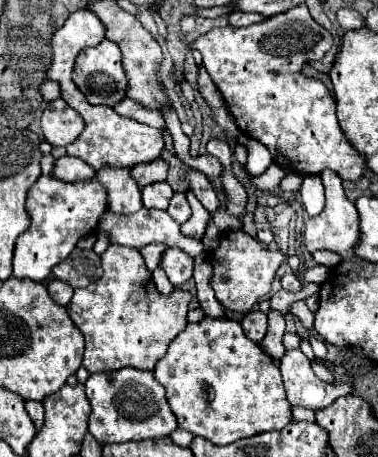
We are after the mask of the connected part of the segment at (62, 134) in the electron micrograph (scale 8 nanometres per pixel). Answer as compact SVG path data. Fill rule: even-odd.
M61 98L49 102L43 110L41 130L51 146L67 146L69 142L73 142L73 138L77 138L77 134L81 134L83 128L85 124L81 122L81 116L65 106Z

